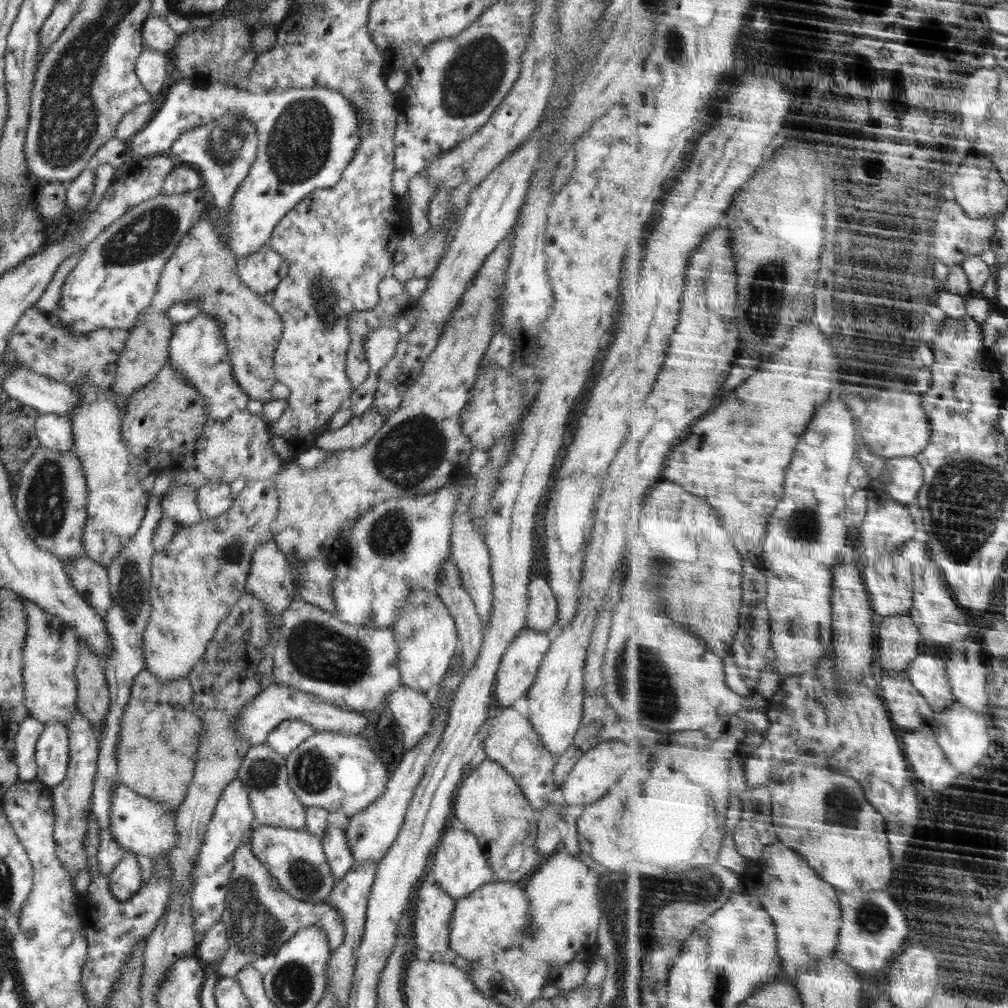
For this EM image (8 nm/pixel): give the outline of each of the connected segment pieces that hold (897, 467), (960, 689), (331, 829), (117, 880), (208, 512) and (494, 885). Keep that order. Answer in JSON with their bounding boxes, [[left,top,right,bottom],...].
[[880,457,925,503],[950,640,990,710],[322,823,354,880],[106,851,146,902],[197,478,233,520],[449,880,531,961]]

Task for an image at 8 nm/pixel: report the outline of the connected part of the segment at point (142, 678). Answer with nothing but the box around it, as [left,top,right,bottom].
[116,668,202,810]

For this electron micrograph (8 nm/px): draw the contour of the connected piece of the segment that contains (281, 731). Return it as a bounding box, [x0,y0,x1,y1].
[264,719,316,758]

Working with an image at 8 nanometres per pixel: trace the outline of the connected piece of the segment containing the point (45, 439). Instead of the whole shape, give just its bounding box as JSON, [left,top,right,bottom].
[33,413,74,453]

